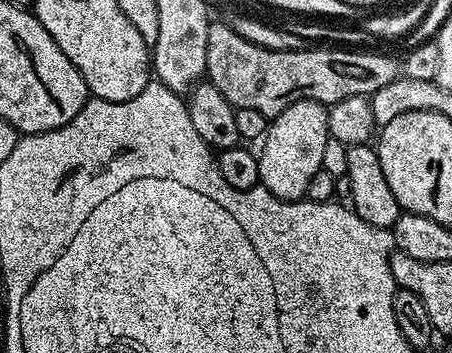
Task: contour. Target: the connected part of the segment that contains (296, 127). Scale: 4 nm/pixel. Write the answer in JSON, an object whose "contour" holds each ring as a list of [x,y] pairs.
{"contour":[[[303,99],[276,114],[264,134],[261,152],[258,151],[260,185],[275,198],[300,201],[306,197],[309,181],[322,169],[322,153],[330,138],[328,109],[320,102]]]}

